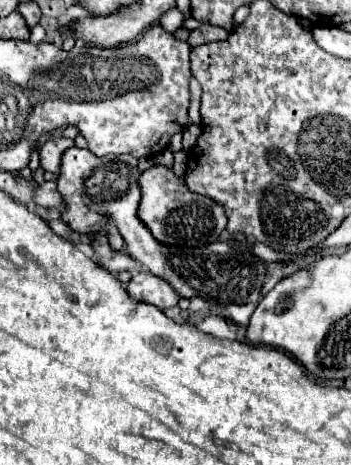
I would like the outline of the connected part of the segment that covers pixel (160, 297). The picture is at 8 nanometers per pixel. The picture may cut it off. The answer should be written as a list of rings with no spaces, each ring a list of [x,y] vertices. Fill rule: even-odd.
[[[148,271],[138,273],[138,275],[134,275],[130,279],[128,295],[134,301],[144,301],[144,303],[156,305],[162,311],[168,309],[168,307],[174,307],[178,303],[178,299],[180,299],[176,295],[176,291],[164,279],[158,279],[154,275],[150,275]]]

